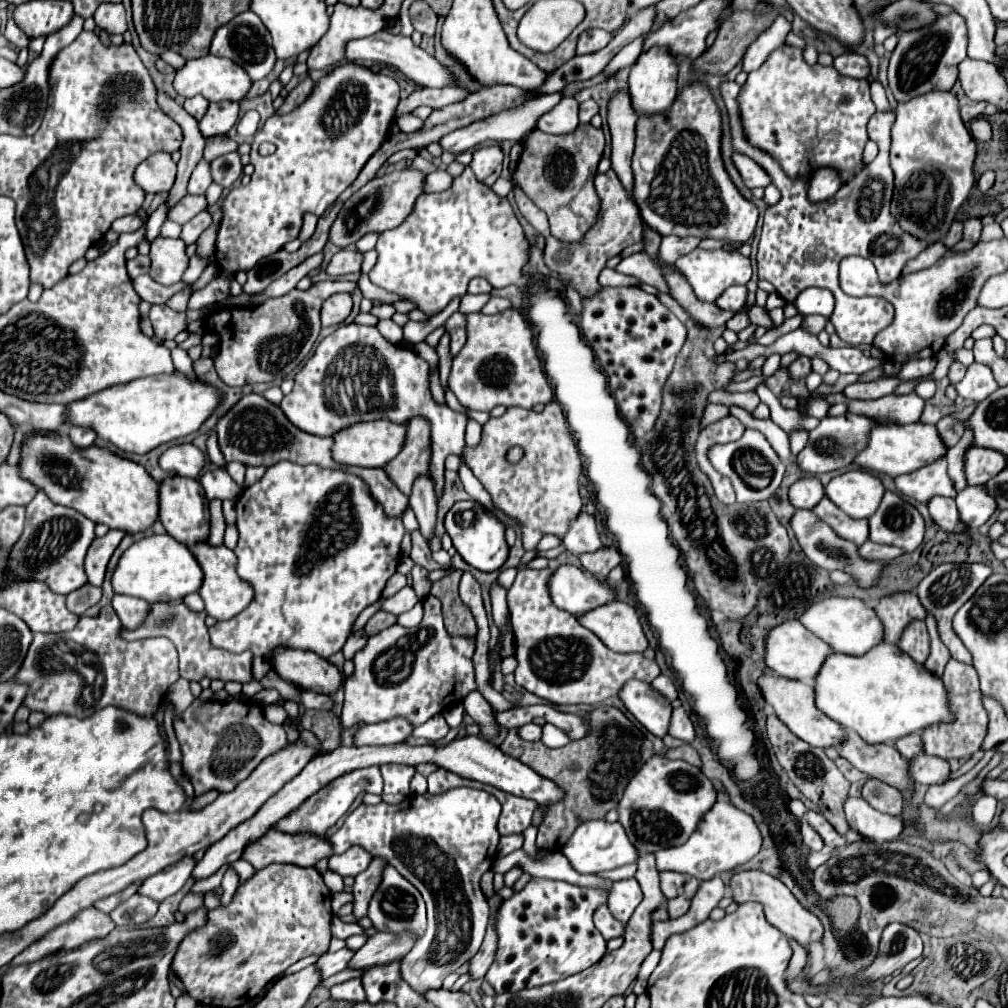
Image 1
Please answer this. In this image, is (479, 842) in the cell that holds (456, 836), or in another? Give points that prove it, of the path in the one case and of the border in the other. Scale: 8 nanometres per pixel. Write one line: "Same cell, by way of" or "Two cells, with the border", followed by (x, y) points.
Same cell, by way of (468, 839)

